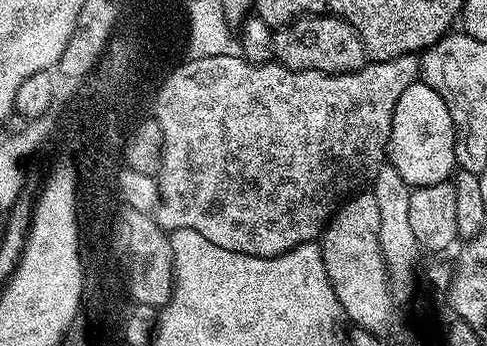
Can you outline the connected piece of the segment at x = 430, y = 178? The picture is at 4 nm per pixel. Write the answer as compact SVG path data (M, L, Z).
M417 83L406 87L406 91L402 91L402 99L398 99L398 107L394 107L386 161L387 164L394 167L394 171L398 171L398 175L402 175L402 179L406 179L409 187L442 183L453 176L454 170L457 168L456 124L450 115L450 107L446 107L442 95L438 95L438 91L434 91L434 87Z

